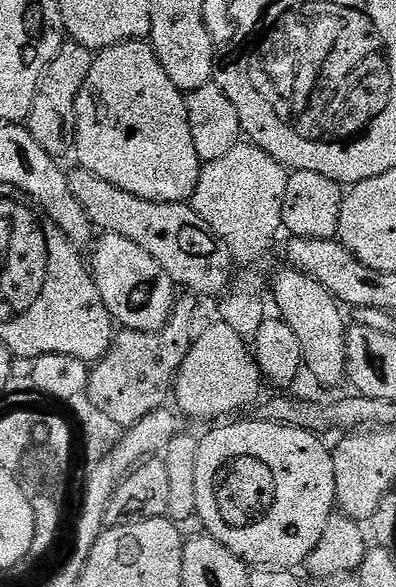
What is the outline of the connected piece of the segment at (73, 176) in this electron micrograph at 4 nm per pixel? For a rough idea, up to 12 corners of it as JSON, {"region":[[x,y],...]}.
{"region":[[79,167],[70,191],[101,234],[122,235],[173,285],[204,297],[232,252],[191,204],[138,199]]}

